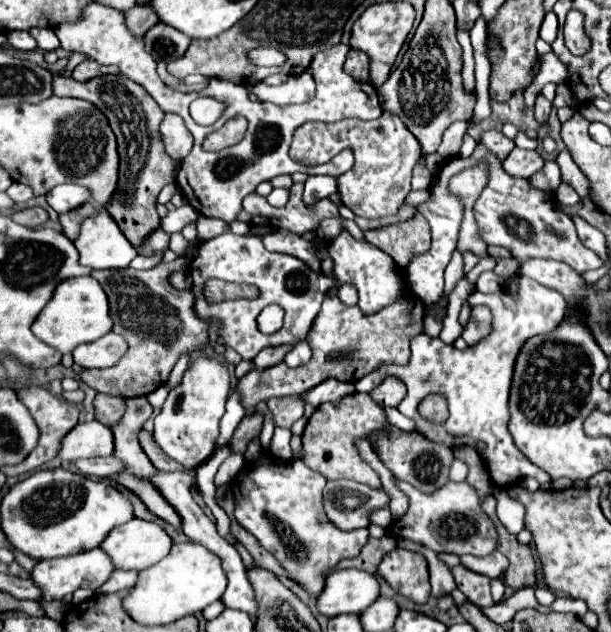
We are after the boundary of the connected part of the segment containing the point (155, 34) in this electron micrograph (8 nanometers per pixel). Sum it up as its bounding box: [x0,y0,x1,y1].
[144,22,190,62]

